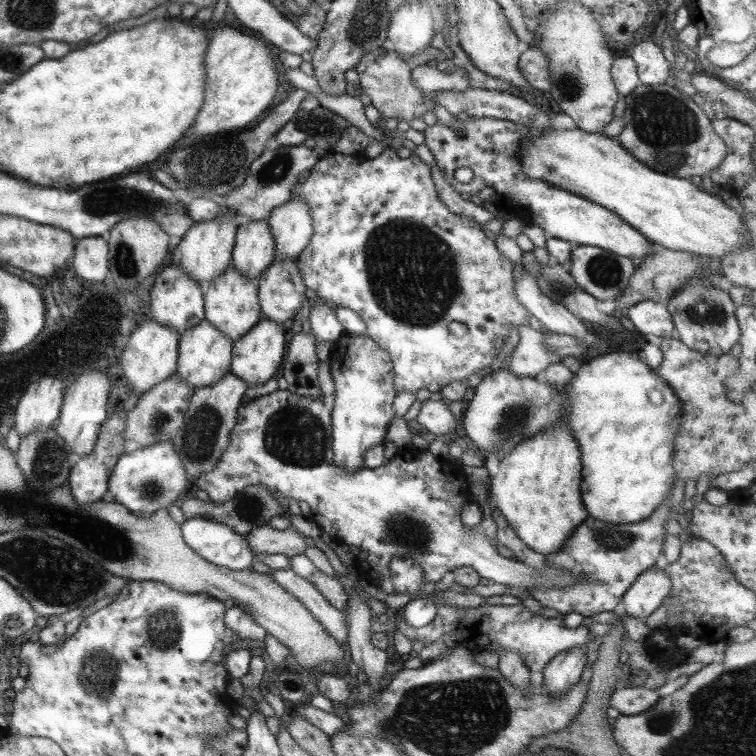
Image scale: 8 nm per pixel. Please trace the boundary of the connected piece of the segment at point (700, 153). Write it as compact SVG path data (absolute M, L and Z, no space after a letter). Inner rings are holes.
M638 83L624 97L624 122L618 144L637 161L659 174L688 179L700 177L717 168L725 156L725 144L713 131L711 120L692 101L691 96L663 84L647 86Z

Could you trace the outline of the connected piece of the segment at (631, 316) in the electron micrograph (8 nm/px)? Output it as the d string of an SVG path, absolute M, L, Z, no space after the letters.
M641 300L624 310L624 313L641 335L653 335L659 339L669 339L675 335L665 300Z

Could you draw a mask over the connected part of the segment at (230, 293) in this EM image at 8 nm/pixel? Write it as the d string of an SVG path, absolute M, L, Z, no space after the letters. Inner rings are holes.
M233 266L223 268L219 276L203 285L204 319L215 326L221 335L233 342L253 329L253 324L259 320L260 306L257 298L257 283L253 278L241 276Z

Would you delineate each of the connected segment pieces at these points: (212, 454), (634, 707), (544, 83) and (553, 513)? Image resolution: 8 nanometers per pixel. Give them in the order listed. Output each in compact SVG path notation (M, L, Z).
M230 373L225 374L221 381L215 382L212 386L194 390L189 402L190 406L186 408L184 422L171 437L173 452L179 456L181 466L191 486L195 480L203 477L203 474L213 470L225 446L229 444L229 432L235 426L238 407L245 390L247 386Z
M647 685L615 688L609 696L609 706L615 708L619 715L633 716L651 708L659 698Z
M523 47L517 58L517 67L520 68L523 79L540 92L549 90L549 61L543 51L535 47Z
M558 423L547 430L537 430L535 436L513 446L499 460L497 474L488 480L487 496L492 506L501 512L529 550L545 556L557 552L573 528L588 516L579 498L579 456L579 446L571 438L569 428Z

